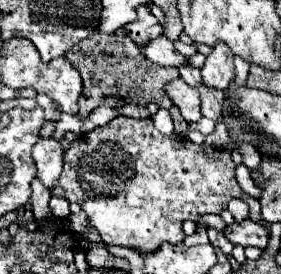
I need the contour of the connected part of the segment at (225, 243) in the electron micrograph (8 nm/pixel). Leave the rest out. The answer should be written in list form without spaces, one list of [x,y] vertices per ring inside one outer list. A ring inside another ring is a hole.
[[[209,228],[207,232],[209,232],[209,240],[211,240],[211,246],[213,246],[213,248],[219,248],[221,252],[231,254],[233,244],[223,236],[223,232],[219,232],[219,230],[215,230],[215,228]]]

